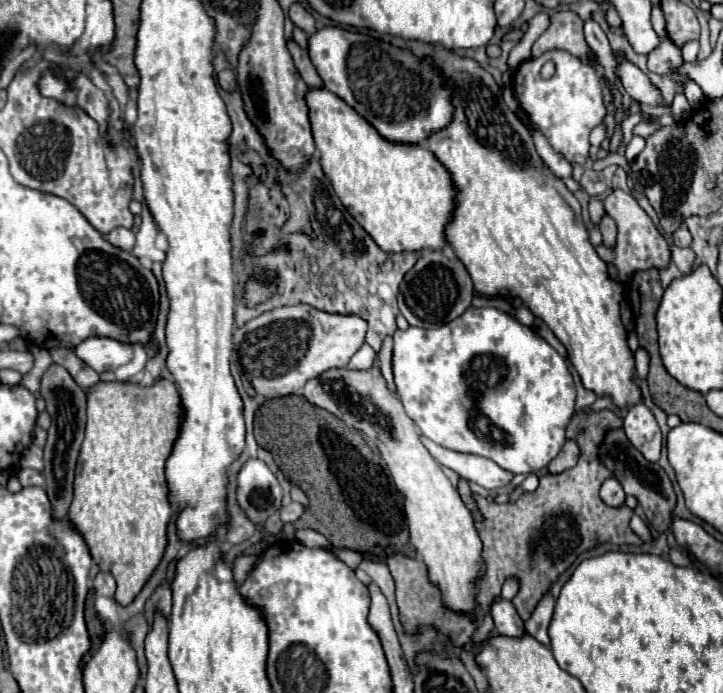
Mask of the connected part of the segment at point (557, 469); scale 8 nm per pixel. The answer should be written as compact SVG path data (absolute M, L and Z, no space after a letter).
M566 441L564 447L562 447L562 451L558 453L558 457L552 459L552 463L548 463L548 471L550 473L562 473L562 471L574 467L576 461L578 461L578 457L580 457L578 443L576 441Z

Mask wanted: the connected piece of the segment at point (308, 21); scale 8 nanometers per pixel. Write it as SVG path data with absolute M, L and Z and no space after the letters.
M294 3L292 7L290 7L290 19L292 19L292 23L296 25L296 27L300 27L302 31L306 31L306 33L314 33L316 31L316 25L314 25L314 17L300 5L300 3Z

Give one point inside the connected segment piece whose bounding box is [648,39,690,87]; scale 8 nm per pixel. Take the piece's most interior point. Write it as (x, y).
(665, 59)

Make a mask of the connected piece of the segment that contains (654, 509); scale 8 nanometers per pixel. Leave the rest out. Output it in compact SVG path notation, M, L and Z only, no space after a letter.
M614 429L608 433L608 439L600 447L600 459L616 475L616 479L620 479L626 495L634 495L638 499L638 503L642 505L650 525L658 533L668 531L672 525L672 513L676 509L676 493L674 493L672 483L670 483L668 475L664 473L664 469L658 463L646 461L642 457L642 453L628 441L624 429Z

